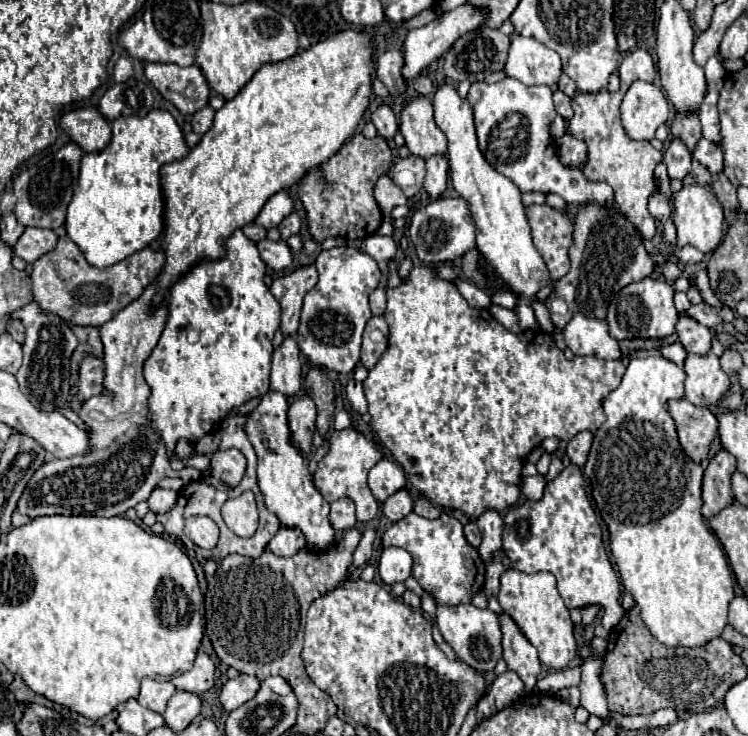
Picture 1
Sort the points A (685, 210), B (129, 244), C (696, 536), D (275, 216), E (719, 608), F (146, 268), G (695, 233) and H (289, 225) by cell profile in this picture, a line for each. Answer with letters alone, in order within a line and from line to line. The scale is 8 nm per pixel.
A G
B
C E
D
F
H

